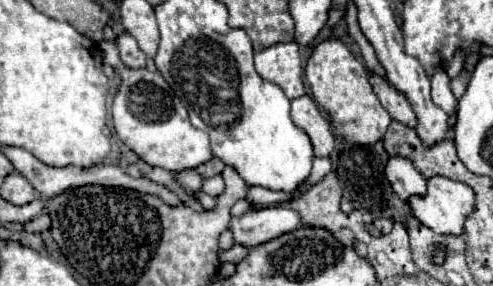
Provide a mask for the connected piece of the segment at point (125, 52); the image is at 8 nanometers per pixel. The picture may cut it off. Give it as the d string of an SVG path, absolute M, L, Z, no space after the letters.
M128 32L120 34L114 44L118 46L118 52L120 52L120 60L128 66L128 68L144 68L146 66L146 56L144 52L140 50L138 42L134 36L130 36Z

